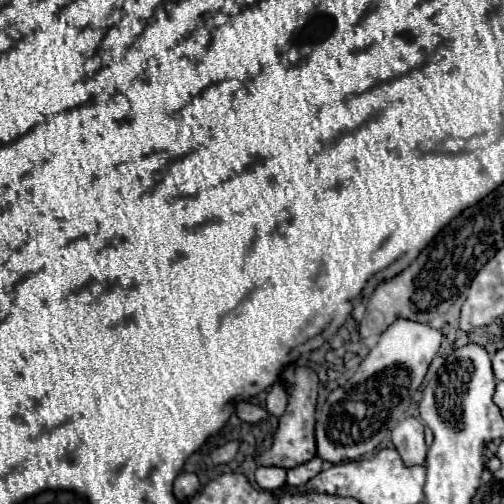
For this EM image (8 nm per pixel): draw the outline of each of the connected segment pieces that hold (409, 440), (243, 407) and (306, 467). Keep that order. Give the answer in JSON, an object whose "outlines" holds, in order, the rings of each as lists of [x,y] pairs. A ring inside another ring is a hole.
{"outlines":[[[[406,417],[392,429],[392,443],[408,465],[422,465],[426,461],[424,425],[416,417]]],[[[242,401],[242,403],[236,405],[236,415],[246,423],[258,423],[258,421],[262,421],[266,417],[266,411],[262,407],[258,407],[258,405]]],[[[314,457],[308,463],[302,463],[302,465],[294,467],[294,469],[288,469],[286,471],[286,485],[300,487],[306,481],[310,481],[312,477],[316,477],[320,473],[320,469],[322,469],[322,459],[320,457]]]]}

